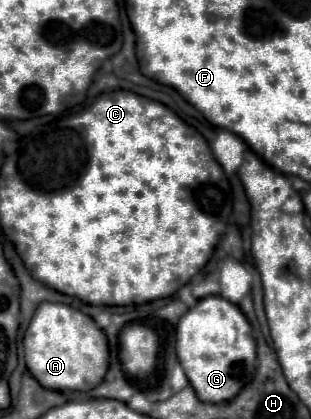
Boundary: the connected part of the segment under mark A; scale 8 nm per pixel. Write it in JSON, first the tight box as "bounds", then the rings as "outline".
{"bounds":[24,302,108,390],"outline":[[[42,302],[24,334],[24,358],[30,374],[50,390],[92,390],[108,370],[108,342],[94,320],[66,304]]]}

